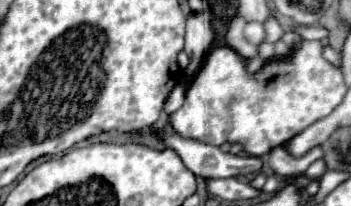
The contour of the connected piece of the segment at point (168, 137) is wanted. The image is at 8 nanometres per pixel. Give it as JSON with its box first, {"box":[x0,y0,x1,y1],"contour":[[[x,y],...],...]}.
{"box":[162,126,262,178],"contour":[[[168,126],[162,128],[162,140],[164,146],[178,152],[190,172],[202,178],[232,178],[258,174],[262,170],[262,160],[256,156],[234,156],[212,144],[176,138],[176,134],[168,134]]]}

